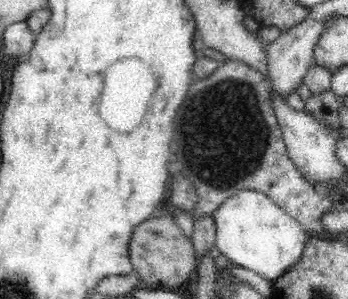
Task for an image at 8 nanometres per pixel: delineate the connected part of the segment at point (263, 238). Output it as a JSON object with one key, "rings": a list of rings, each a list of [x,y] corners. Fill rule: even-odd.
{"rings":[[[241,190],[215,210],[216,246],[230,263],[255,273],[271,283],[284,276],[303,257],[307,231],[266,194]]]}

